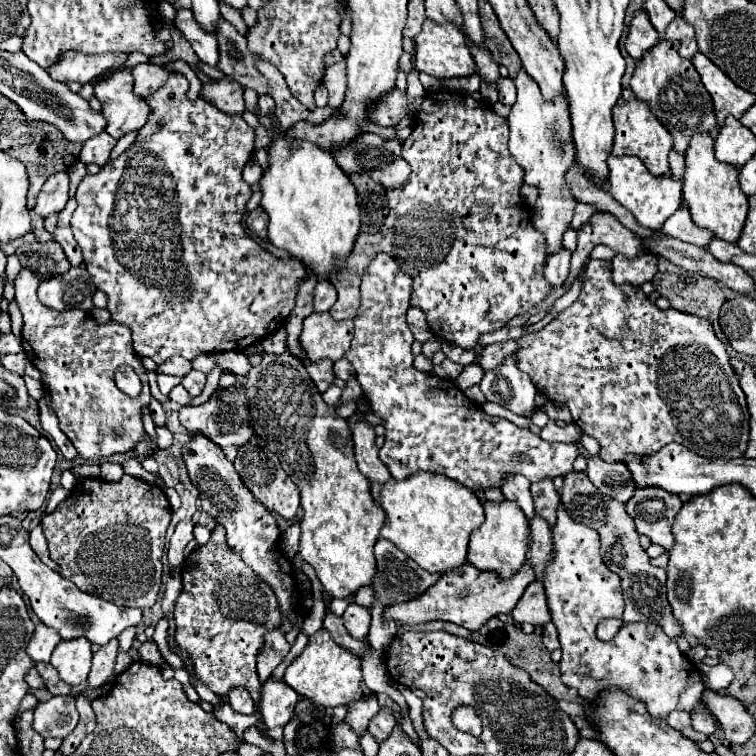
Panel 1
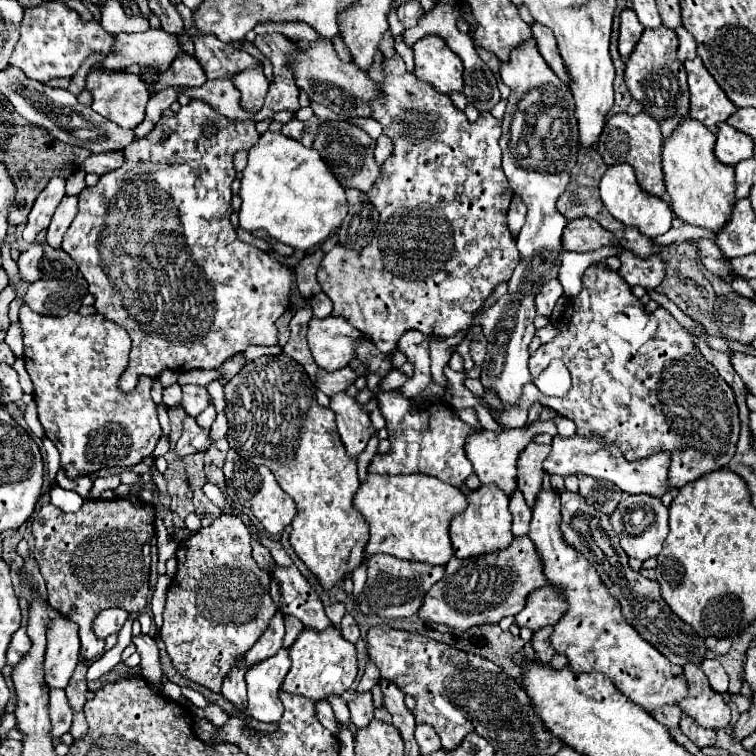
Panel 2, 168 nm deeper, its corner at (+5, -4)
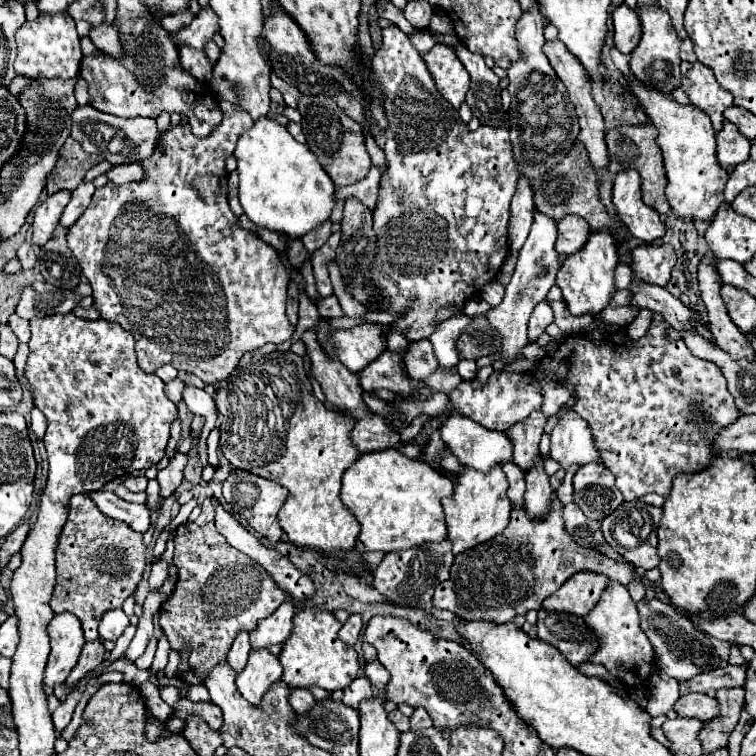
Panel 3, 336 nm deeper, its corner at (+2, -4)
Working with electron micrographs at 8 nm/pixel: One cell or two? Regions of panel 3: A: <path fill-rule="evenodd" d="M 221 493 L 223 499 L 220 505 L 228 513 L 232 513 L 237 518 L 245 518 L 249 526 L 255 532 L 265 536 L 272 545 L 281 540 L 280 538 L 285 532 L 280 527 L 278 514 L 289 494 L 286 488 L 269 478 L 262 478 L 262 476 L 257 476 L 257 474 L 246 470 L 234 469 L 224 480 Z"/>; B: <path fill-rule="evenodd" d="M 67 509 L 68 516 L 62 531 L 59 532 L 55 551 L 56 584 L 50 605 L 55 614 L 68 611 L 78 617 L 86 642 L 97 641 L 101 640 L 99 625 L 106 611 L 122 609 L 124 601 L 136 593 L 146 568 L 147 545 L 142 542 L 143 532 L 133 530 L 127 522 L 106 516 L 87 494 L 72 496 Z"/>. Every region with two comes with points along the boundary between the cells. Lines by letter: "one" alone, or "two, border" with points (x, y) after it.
A: one
B: one

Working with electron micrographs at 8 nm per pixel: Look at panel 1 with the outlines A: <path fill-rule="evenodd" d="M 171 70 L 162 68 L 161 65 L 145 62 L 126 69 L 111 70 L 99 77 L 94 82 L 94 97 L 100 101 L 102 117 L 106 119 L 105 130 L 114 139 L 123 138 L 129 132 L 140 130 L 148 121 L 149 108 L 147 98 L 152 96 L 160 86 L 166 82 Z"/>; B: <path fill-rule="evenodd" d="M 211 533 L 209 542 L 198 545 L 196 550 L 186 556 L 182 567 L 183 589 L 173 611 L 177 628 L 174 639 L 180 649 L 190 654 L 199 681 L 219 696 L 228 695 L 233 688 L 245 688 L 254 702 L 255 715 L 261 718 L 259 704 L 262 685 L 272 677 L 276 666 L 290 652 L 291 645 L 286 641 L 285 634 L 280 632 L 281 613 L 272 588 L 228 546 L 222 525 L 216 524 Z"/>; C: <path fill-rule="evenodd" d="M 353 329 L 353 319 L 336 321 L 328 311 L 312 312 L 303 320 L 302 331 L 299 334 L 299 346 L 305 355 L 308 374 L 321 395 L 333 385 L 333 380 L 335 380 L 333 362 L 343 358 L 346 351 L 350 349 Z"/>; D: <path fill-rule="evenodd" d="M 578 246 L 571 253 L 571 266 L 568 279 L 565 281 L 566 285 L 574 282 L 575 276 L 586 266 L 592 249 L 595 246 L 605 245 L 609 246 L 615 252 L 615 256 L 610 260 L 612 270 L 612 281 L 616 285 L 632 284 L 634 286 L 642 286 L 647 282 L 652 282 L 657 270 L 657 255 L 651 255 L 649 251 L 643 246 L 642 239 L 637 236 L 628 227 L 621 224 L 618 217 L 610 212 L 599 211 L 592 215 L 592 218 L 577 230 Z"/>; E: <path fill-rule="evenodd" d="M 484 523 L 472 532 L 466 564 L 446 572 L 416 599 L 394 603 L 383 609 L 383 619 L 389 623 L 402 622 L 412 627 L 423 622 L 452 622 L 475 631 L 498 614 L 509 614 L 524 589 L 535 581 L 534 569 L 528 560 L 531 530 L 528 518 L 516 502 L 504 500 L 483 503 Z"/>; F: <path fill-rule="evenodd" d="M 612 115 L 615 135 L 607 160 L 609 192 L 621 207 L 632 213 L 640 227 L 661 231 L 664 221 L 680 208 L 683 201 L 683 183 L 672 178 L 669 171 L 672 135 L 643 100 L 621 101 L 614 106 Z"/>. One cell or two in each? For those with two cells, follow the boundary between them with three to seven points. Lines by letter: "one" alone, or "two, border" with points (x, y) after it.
A: two, border (129, 69), (128, 71), (132, 76), (132, 90), (145, 100)
B: two, border (278, 629), (272, 629), (263, 637), (263, 646), (256, 657), (256, 673), (262, 683)
C: two, border (333, 361), (322, 358), (313, 362), (306, 362)
D: two, border (615, 254), (621, 253), (629, 258), (641, 255), (644, 252), (649, 254)
E: two, border (526, 560), (517, 572), (507, 578), (501, 578), (492, 571), (477, 569), (467, 561)
F: two, border (611, 155), (635, 155), (653, 174), (669, 174)

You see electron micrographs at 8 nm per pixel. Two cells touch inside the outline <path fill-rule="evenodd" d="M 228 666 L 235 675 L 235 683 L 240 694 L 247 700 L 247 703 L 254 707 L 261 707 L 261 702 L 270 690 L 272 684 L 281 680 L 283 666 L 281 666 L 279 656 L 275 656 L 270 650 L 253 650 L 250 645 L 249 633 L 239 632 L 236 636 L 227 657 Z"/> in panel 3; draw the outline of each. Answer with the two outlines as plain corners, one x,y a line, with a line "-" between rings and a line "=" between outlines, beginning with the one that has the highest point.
239,632
236,636
230,652
227,657
228,666
230,666
231,671
234,675
238,675
242,672
242,669
246,668
248,665
248,658
252,646
250,645
249,633
=
251,649
248,665
235,675
235,683
247,703
261,707
264,695
272,684
281,680
282,674
283,666
279,656
275,656
267,649

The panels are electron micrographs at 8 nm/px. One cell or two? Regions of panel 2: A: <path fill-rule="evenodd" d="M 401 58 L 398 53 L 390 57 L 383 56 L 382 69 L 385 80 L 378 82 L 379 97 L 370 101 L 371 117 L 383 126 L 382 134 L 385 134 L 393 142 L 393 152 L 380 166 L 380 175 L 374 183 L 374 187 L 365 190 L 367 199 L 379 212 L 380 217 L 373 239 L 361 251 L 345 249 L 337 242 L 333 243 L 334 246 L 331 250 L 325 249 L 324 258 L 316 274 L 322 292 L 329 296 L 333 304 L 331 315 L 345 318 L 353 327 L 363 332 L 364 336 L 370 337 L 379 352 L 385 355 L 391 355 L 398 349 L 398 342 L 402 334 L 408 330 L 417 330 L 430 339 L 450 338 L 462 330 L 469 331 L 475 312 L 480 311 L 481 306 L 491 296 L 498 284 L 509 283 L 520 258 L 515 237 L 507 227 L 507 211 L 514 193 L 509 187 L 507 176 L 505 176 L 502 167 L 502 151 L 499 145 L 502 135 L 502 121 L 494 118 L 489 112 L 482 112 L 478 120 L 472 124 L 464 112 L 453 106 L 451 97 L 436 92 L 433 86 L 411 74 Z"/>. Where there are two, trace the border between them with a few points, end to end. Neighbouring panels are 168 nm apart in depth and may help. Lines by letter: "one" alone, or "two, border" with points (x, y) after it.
A: one

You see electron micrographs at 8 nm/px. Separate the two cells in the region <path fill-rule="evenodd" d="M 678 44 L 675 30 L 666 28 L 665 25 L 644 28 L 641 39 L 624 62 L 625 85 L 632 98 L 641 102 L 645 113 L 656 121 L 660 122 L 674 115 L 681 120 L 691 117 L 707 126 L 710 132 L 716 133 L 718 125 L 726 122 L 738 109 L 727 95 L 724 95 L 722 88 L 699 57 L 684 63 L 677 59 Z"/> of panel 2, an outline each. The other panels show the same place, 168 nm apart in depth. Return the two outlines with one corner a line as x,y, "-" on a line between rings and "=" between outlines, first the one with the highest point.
665,25
644,28
644,32
624,62
624,81
633,99
643,104
645,113
660,122
677,115
686,119
690,111
690,92
684,63
677,59
678,36
=
699,57
684,62
684,67
690,92
688,117
703,123
710,132
718,132
718,125
726,122
738,110
737,107
724,95

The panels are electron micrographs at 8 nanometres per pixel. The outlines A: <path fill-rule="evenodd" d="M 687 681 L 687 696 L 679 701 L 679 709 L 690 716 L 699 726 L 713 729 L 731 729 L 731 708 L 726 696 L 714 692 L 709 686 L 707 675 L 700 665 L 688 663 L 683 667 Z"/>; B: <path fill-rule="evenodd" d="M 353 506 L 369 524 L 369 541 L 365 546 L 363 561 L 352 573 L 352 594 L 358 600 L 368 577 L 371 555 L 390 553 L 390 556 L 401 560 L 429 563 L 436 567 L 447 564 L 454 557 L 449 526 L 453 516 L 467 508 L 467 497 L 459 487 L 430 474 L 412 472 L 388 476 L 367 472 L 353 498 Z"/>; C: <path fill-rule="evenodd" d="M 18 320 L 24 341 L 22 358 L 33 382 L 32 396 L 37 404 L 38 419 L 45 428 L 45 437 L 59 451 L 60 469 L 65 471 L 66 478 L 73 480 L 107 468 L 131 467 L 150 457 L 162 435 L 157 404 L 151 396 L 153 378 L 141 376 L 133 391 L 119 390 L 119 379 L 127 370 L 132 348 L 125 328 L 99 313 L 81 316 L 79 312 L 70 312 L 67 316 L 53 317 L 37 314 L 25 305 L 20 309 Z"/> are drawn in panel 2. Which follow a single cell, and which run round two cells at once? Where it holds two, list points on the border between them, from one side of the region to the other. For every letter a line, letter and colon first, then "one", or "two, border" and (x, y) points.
A: one
B: one
C: one

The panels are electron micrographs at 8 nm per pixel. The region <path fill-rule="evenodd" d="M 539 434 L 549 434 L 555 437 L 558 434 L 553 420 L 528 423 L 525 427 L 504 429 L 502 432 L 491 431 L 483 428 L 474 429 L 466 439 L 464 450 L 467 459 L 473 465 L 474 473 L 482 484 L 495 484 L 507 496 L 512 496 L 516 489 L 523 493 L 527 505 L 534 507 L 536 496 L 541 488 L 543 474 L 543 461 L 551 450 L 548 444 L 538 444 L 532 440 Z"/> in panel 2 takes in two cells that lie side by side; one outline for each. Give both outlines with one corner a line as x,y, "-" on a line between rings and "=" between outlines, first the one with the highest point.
536,420
536,422
528,423
525,427
504,429
498,433
479,427
467,436
464,450
467,459
473,465
474,473
479,477
482,484
495,484
507,496
512,496
513,492
518,489
516,484
517,459
523,449
539,434
549,434
555,437
558,434
558,430
553,420
=
531,441
517,459
516,484
530,507
534,507
535,498
541,488
543,474
545,474
542,464
550,450
551,446
548,444

